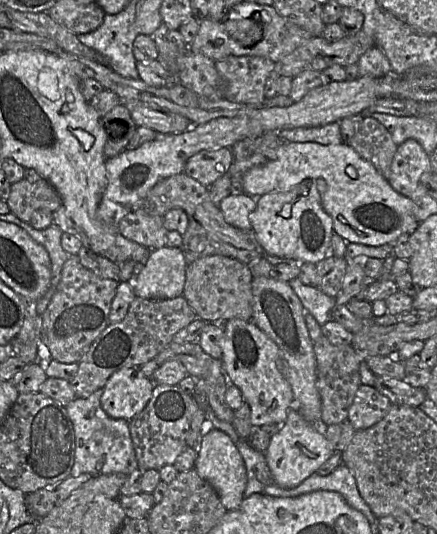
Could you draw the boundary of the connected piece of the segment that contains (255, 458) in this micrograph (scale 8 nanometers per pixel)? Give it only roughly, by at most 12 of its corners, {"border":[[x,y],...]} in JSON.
{"border":[[242,439],[236,443],[247,474],[244,498],[261,493],[287,497],[265,454]]}

